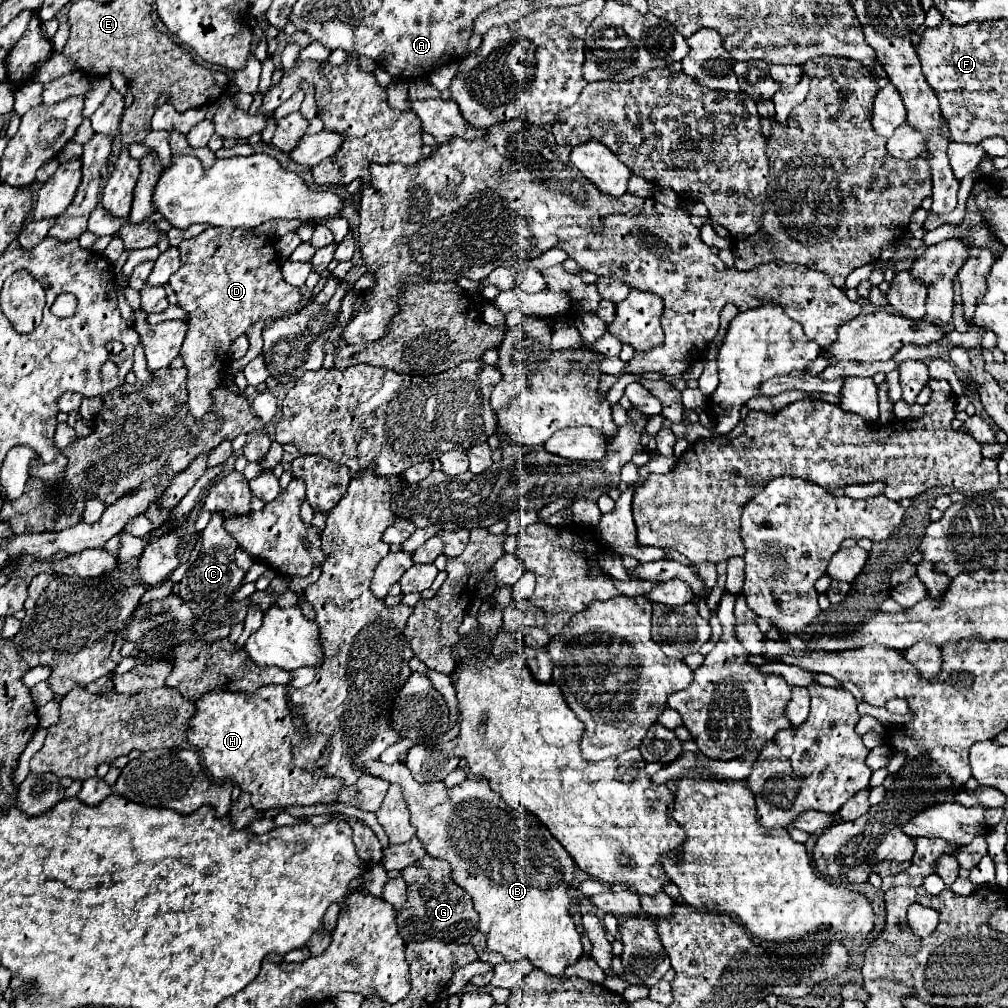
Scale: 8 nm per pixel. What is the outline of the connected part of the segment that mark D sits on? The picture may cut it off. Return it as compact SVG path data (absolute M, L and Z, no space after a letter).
M206 227L198 237L182 241L178 245L182 253L182 267L170 277L170 287L176 291L178 305L190 313L188 333L180 355L184 357L184 367L188 369L188 407L196 419L200 419L212 405L210 391L222 381L220 371L228 367L228 349L234 339L244 335L252 323L264 319L268 325L274 321L274 315L296 309L300 305L300 289L284 281L274 243L276 237L254 235L254 229L232 231L222 227Z

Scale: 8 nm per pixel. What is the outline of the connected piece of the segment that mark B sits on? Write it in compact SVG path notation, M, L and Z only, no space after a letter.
M370 761L362 765L364 773L382 777L390 783L398 783L404 789L410 821L416 827L416 837L424 843L424 849L452 865L452 879L470 893L474 909L480 915L480 933L488 935L488 949L504 955L506 961L528 959L536 969L548 975L562 977L564 969L578 963L582 957L580 933L570 917L570 885L576 865L568 851L550 835L536 815L526 809L514 809L494 793L486 779L466 779L464 783L446 789L444 783L418 783L404 763L380 763Z

